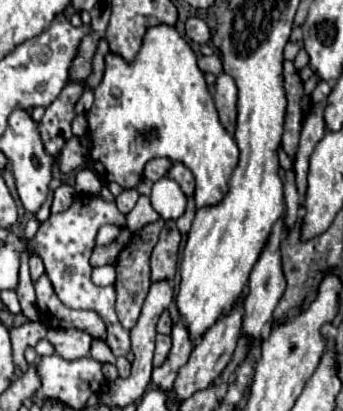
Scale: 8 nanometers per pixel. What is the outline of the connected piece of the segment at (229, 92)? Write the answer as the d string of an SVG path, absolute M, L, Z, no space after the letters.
M223 73L217 79L217 93L215 93L215 107L219 111L219 119L223 127L233 135L235 131L235 103L237 103L237 85L231 75Z

